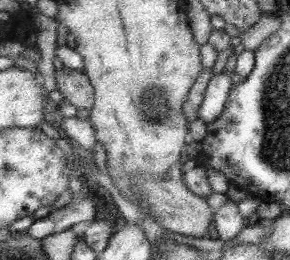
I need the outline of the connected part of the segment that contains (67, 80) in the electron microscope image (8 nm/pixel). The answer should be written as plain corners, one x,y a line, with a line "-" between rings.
62,68
56,71
57,89
76,109
91,111
95,106
95,88
91,85
89,76
84,69

